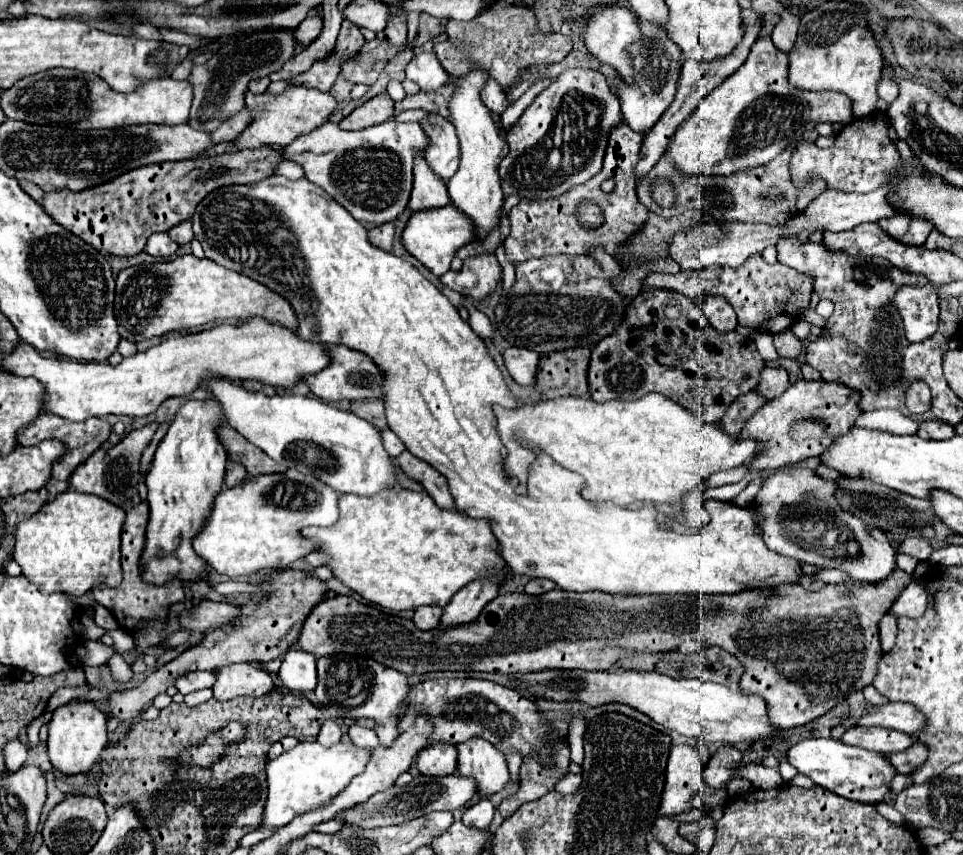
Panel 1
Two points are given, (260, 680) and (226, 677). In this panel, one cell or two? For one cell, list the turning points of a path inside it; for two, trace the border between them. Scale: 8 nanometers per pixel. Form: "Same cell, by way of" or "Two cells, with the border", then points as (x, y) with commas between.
Same cell, by way of (241, 682)

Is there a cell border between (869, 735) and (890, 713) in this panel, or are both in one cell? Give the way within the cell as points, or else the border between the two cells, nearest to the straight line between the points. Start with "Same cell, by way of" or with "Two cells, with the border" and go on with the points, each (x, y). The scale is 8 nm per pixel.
Two cells, with the border (858, 725), (880, 726), (886, 729), (898, 730), (902, 733), (912, 735)

